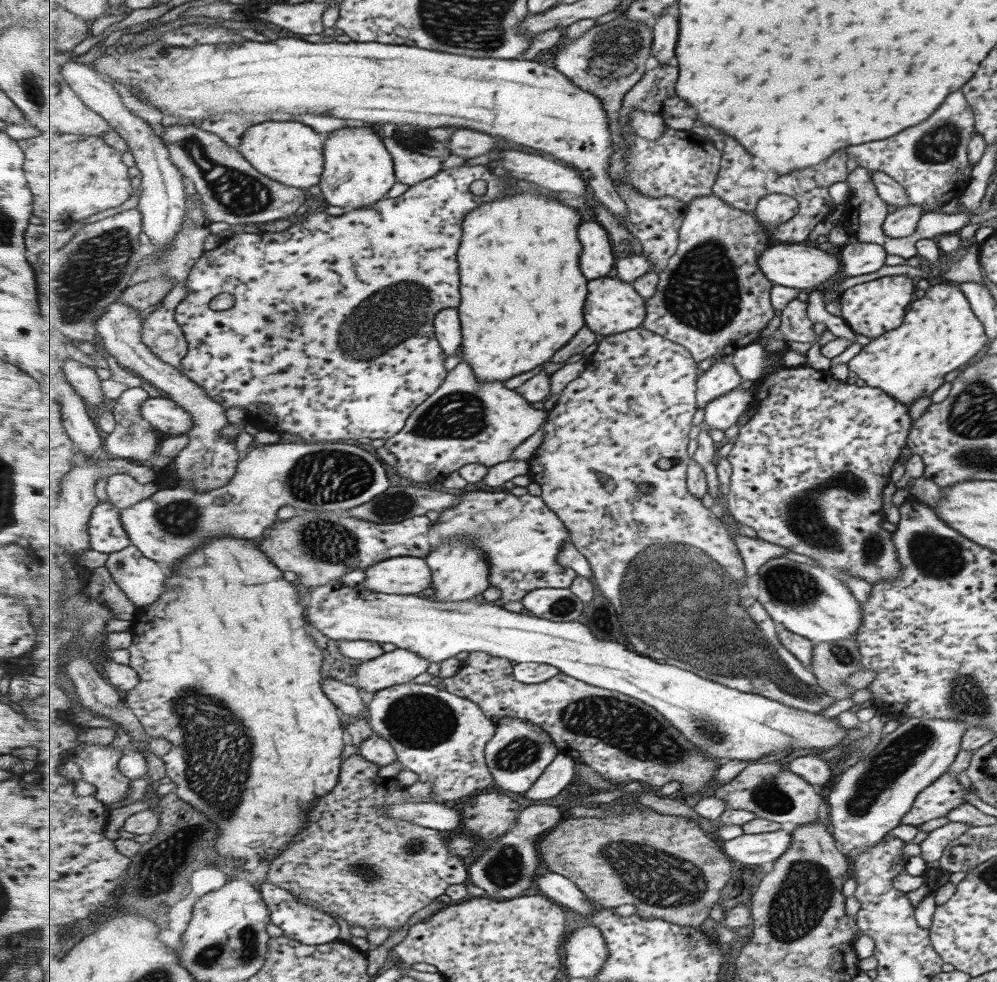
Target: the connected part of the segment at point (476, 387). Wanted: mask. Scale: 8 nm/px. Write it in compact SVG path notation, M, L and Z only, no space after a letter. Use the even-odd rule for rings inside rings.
M459 363L449 371L447 378L434 395L420 404L407 419L399 434L385 440L385 446L397 456L397 474L410 481L424 482L441 480L451 472L458 472L467 464L483 464L489 468L508 462L519 444L531 438L547 422L548 412L531 406L522 393L507 388L503 382L487 382L475 376L471 364Z

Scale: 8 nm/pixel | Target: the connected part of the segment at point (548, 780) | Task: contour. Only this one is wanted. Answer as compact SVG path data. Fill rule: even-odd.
M559 753L541 778L524 793L523 798L529 801L539 801L551 800L559 796L571 784L578 766L578 762L572 756Z

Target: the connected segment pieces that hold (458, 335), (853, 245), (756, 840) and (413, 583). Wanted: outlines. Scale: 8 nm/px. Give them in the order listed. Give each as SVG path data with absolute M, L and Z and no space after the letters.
M459 307L439 312L434 323L436 335L447 357L458 354L463 344L462 321Z
M857 240L847 242L839 248L839 260L843 265L843 276L859 276L875 272L884 265L886 253L878 244Z
M792 828L763 834L743 834L724 843L723 850L743 864L767 864L781 858L793 840Z
M416 556L383 560L364 572L367 589L390 595L415 595L434 584L430 564Z

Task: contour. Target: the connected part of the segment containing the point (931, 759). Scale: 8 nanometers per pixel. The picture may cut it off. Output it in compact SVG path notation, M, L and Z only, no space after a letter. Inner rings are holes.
M925 717L903 720L896 730L882 735L879 744L864 758L857 761L839 775L839 780L826 791L827 804L830 805L827 822L831 823L831 832L843 852L849 852L860 846L877 844L891 829L899 825L906 815L915 797L925 787L935 782L948 770L955 755L960 752L963 734L968 730L967 723L955 719L926 719Z

